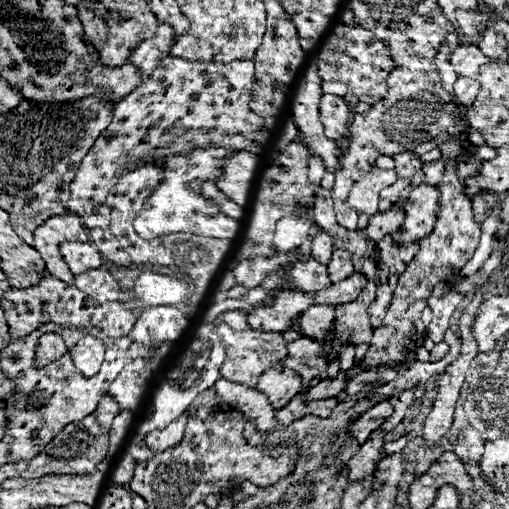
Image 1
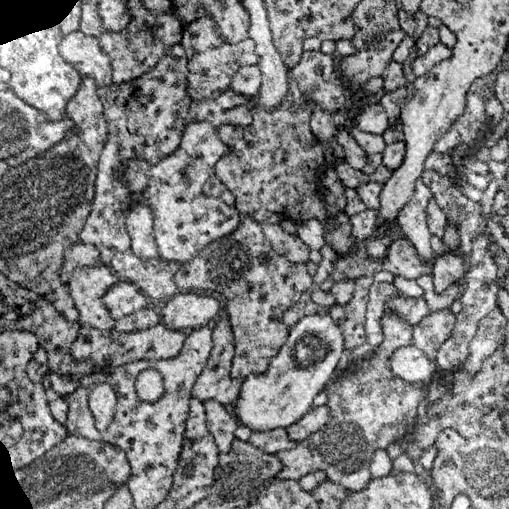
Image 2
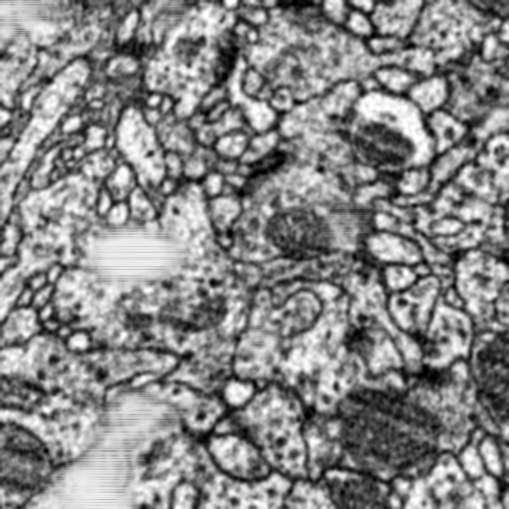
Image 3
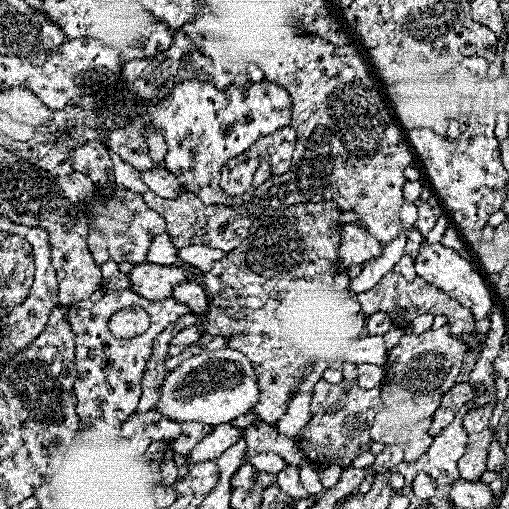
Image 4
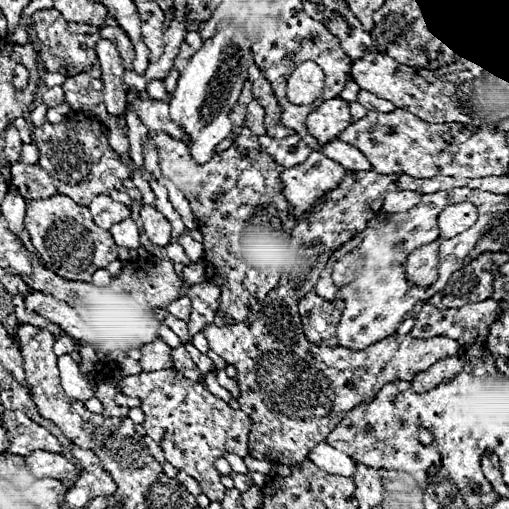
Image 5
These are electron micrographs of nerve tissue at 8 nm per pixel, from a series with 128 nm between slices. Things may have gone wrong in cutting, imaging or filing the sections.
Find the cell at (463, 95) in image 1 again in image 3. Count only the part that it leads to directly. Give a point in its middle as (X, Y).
(61, 224)

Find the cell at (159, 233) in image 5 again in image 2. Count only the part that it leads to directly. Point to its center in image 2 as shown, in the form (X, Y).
(343, 290)

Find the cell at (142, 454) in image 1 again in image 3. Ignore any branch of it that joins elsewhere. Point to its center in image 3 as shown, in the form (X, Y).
(428, 95)

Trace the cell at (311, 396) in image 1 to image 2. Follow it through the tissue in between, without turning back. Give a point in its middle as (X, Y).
(437, 302)

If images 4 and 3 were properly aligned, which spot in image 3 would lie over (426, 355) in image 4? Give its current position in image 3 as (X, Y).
(186, 66)

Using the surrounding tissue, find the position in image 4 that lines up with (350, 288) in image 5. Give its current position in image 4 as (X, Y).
(247, 152)

